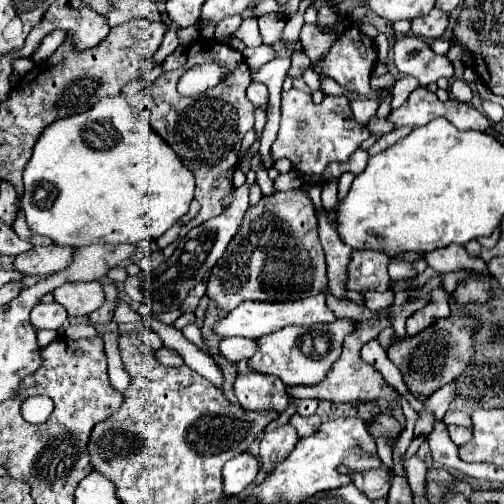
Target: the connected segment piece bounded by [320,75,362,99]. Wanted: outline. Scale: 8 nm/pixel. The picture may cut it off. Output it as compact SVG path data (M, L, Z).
M320 75L320 89L322 89L324 95L346 95L348 99L362 99L360 95L342 89L342 87L340 87L334 79L330 79L328 75Z

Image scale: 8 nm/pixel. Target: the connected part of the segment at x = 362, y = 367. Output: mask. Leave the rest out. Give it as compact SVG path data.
M389 317L382 319L374 319L374 321L362 321L356 325L356 331L350 333L344 339L344 349L342 349L342 357L332 365L328 377L318 383L318 385L310 385L310 387L288 387L290 397L298 397L298 399L306 399L306 397L316 397L316 399L326 399L326 401L334 401L334 403L350 403L350 401L376 401L376 399L386 399L388 403L398 403L400 393L386 383L386 379L368 363L364 363L360 359L360 347L362 343L368 343L370 339L378 337L378 333L391 326Z

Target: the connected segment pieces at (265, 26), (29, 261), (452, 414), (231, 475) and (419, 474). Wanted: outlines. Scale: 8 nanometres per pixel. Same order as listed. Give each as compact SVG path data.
M269 13L258 18L258 27L263 44L274 45L281 38L286 19L277 13Z
M64 245L32 247L14 259L14 271L22 273L24 277L46 277L66 269L72 263L72 253L74 247Z
M446 411L444 415L444 423L446 425L464 425L464 427L470 427L470 415L462 413L462 411Z
M238 455L234 459L230 459L226 465L224 465L224 471L222 471L222 479L224 479L224 491L230 493L230 495L240 495L244 493L254 481L256 481L256 475L260 471L260 465L258 465L258 459L252 457L252 455Z
M414 455L404 465L406 465L406 471L408 471L408 475L406 475L408 483L410 483L410 489L414 491L414 495L426 497L426 473L428 473L426 463L420 457Z

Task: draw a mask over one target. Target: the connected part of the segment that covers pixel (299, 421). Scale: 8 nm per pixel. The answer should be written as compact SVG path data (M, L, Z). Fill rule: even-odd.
M292 415L290 425L298 431L298 437L308 437L308 435L314 435L314 431L318 431L318 427L320 427L320 417L318 417L318 415L312 415L312 417Z

